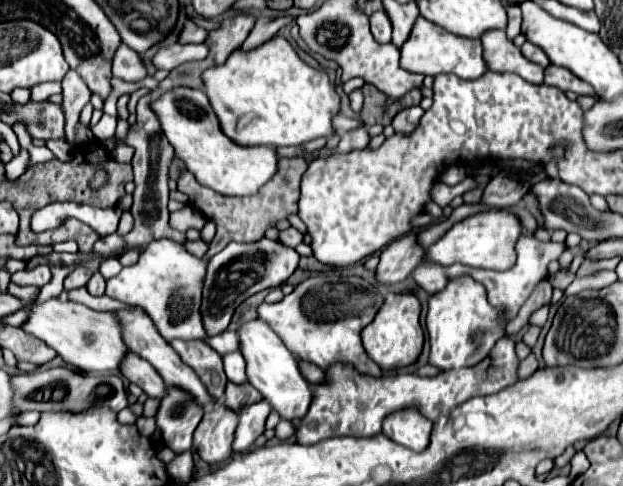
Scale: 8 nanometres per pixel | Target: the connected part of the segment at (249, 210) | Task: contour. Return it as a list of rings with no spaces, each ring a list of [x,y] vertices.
[[[280,158],[278,160],[278,170],[266,182],[258,194],[246,196],[246,198],[232,198],[232,196],[222,196],[194,180],[190,172],[180,166],[180,178],[178,178],[178,190],[184,192],[190,200],[188,204],[196,208],[206,220],[212,220],[216,224],[216,236],[208,244],[208,252],[204,254],[204,260],[212,258],[220,250],[224,250],[230,242],[256,242],[264,238],[264,232],[268,228],[274,228],[278,220],[286,220],[290,214],[298,212],[298,198],[300,198],[300,178],[306,172],[308,162],[304,158]]]

